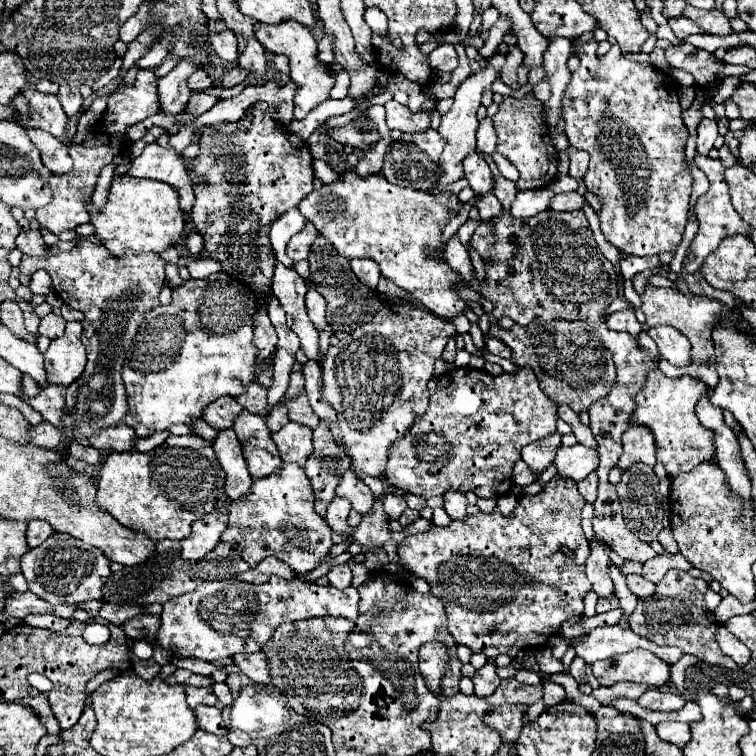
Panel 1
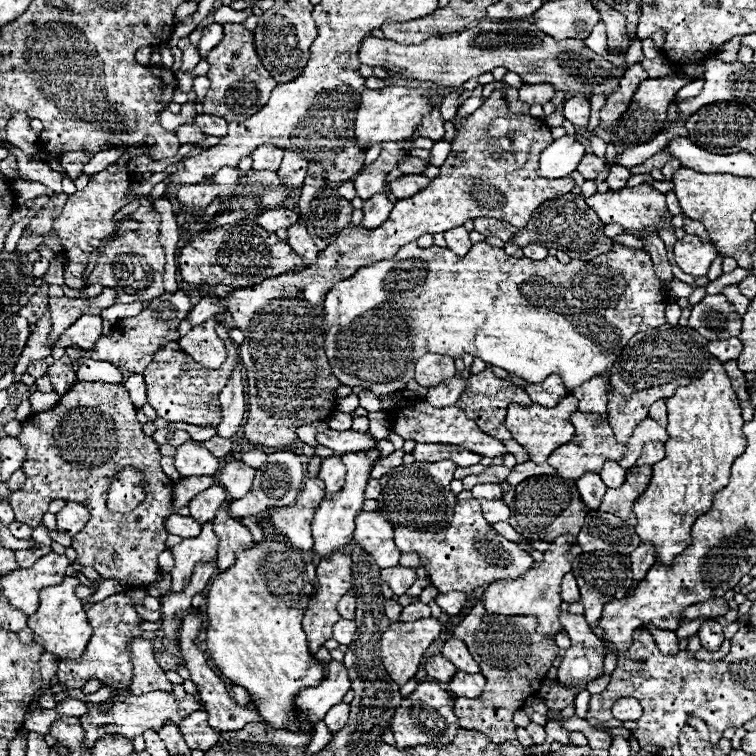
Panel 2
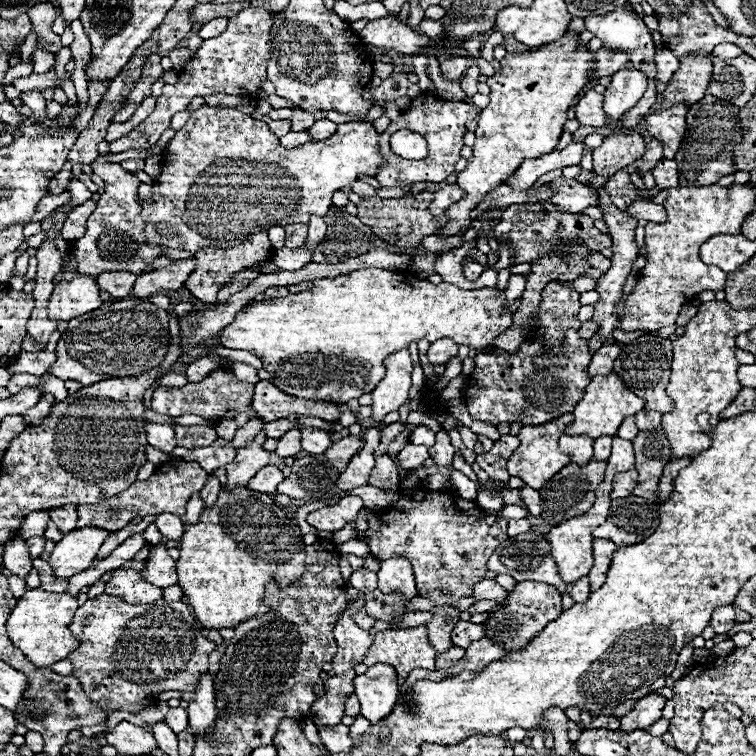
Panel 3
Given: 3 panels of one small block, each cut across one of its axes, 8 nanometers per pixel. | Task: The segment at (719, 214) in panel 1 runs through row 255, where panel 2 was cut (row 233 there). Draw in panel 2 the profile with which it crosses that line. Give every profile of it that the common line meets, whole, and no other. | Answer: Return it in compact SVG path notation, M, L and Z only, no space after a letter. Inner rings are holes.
M686 220L686 224L684 224L684 232L686 232L686 234L694 234L694 236L702 238L704 242L712 244L712 240L710 240L710 236L708 236L706 228L704 228L700 222L696 222L696 220Z

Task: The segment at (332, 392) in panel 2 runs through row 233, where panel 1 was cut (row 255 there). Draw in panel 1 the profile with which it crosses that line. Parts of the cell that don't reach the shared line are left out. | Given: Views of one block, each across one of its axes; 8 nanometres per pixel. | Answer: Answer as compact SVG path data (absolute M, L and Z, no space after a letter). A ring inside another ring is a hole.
M346 172L340 182L312 190L300 202L302 216L336 246L340 256L348 260L376 260L382 276L396 282L396 286L410 292L430 312L442 318L456 318L470 308L468 302L482 300L482 296L464 284L462 276L444 260L442 230L458 216L460 208L462 202L452 192L434 196L430 192L394 186L384 174L360 178L356 172Z

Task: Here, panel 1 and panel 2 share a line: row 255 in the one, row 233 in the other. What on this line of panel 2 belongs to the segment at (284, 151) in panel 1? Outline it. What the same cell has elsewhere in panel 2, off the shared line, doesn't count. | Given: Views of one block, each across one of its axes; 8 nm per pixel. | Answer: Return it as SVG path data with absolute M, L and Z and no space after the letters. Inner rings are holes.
M236 220L234 224L220 226L216 230L200 232L190 244L186 244L178 256L178 268L182 280L198 286L198 284L224 284L234 288L250 288L258 286L266 278L280 276L290 270L304 268L304 260L288 248L276 234L262 230L254 220Z

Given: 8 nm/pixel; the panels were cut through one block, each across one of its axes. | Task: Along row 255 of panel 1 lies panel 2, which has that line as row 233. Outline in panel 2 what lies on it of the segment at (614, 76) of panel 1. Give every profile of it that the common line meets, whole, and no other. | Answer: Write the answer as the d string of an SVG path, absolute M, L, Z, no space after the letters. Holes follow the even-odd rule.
M640 184L634 188L622 188L622 190L608 190L602 194L594 194L592 198L586 198L586 204L598 214L598 218L604 224L620 224L626 234L634 234L636 238L646 238L660 232L662 214L666 214L666 198L662 192L654 190L650 184Z

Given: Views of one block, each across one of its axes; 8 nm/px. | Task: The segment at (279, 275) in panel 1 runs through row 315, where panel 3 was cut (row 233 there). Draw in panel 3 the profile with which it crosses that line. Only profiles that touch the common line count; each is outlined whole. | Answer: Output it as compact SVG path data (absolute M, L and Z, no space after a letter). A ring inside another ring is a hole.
M288 224L284 230L286 230L286 248L300 248L308 236L308 224Z

